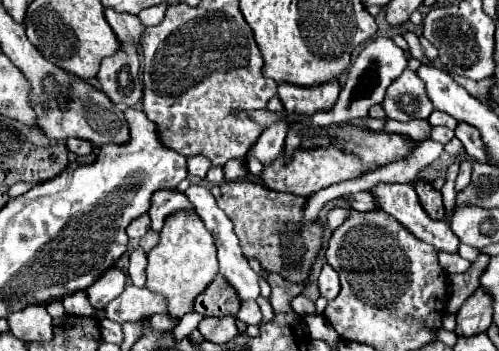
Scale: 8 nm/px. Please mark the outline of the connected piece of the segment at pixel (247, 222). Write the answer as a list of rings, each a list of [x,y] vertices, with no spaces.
[[[254,182],[222,184],[220,192],[222,198],[218,200],[218,206],[232,220],[244,256],[256,258],[266,272],[276,272],[288,282],[302,284],[310,276],[324,242],[324,222],[316,218],[314,222],[304,224],[306,198],[280,192],[276,192],[276,198],[270,198],[270,192]]]

